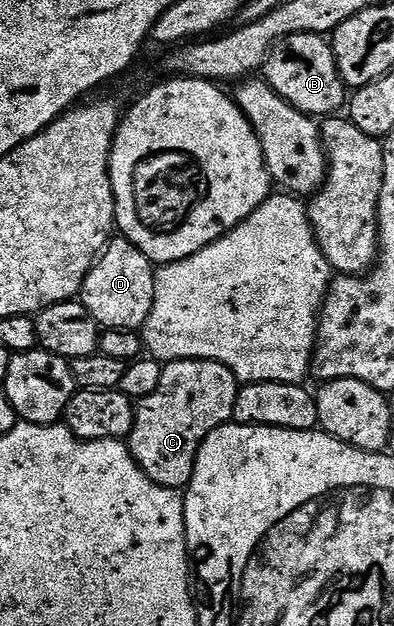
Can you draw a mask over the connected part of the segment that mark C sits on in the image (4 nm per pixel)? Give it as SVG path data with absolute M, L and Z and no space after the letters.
M186 358L180 362L166 363L161 384L157 384L157 392L138 399L133 432L129 439L131 454L145 472L145 476L170 490L182 491L190 484L197 452L209 432L228 425L234 419L240 385L232 370L225 368L225 364L220 362L210 362L204 358Z

